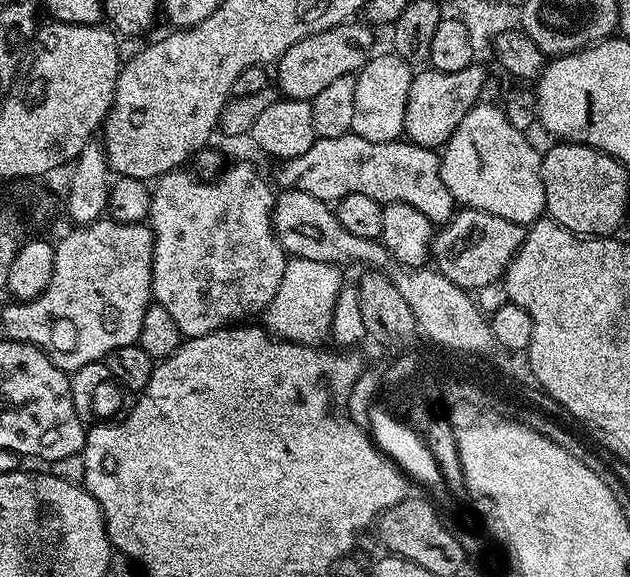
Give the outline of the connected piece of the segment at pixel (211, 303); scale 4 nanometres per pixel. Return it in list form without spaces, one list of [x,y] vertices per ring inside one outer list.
[[[234,164],[230,169],[219,171],[213,178],[203,178],[201,175],[195,174],[193,171],[175,170],[166,172],[163,176],[158,177],[153,185],[150,194],[150,214],[148,217],[148,227],[154,234],[154,257],[152,258],[152,296],[160,306],[164,306],[164,310],[168,310],[168,314],[172,314],[176,326],[182,332],[183,337],[203,336],[209,332],[214,332],[218,328],[225,328],[233,325],[235,322],[242,322],[245,316],[254,316],[265,313],[266,307],[270,302],[276,290],[280,286],[280,278],[284,276],[286,269],[286,261],[288,253],[282,249],[278,241],[278,235],[274,233],[274,202],[275,193],[270,193],[268,185],[262,181],[262,176],[254,168],[249,168],[246,164]]]

